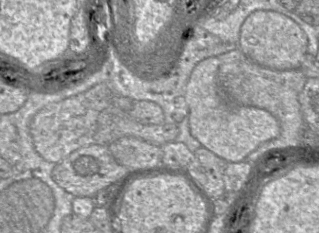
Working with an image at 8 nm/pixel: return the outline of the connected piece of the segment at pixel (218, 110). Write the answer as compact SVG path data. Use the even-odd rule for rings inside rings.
M209 57L193 69L185 88L189 106L190 133L202 147L227 162L245 160L263 143L277 138L281 133L279 121L267 110L244 106L232 101L218 82L219 57Z

